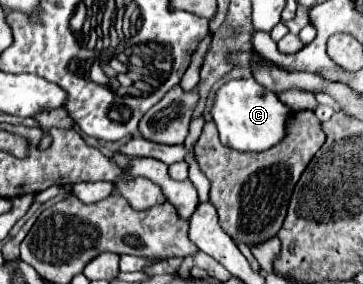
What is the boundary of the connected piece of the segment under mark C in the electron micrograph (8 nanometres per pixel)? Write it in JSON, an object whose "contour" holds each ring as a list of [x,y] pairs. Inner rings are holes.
{"contour":[[[253,78],[249,80],[231,80],[223,84],[215,96],[211,116],[217,124],[221,142],[233,150],[241,152],[263,152],[271,146],[277,146],[287,136],[287,116],[291,108],[283,104],[277,94],[265,90]]]}

